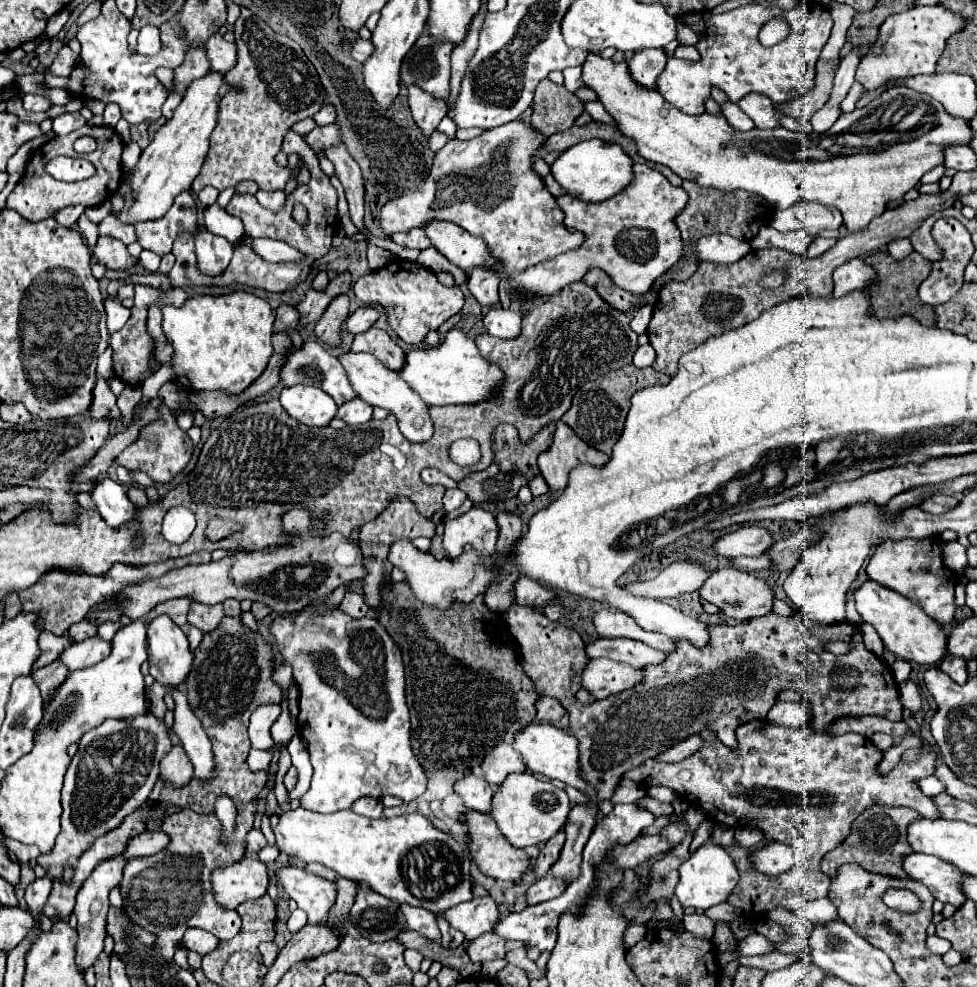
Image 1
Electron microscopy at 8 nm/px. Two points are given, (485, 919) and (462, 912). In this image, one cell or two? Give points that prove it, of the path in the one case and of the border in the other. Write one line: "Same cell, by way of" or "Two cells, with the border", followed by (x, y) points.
Same cell, by way of (471, 923)

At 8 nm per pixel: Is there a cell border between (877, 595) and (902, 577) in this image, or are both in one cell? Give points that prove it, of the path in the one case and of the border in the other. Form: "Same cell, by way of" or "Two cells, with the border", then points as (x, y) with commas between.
Two cells, with the border (865, 578), (874, 580), (895, 592), (899, 592), (899, 594), (917, 604), (924, 611)

